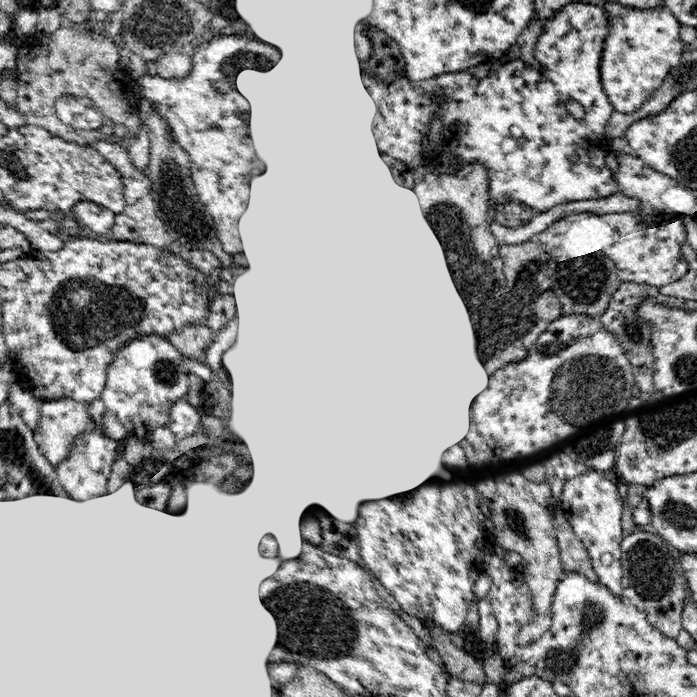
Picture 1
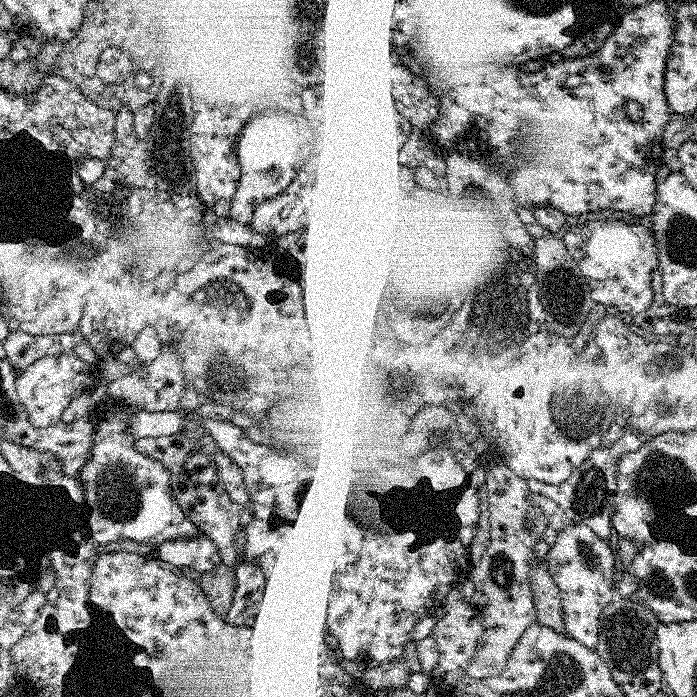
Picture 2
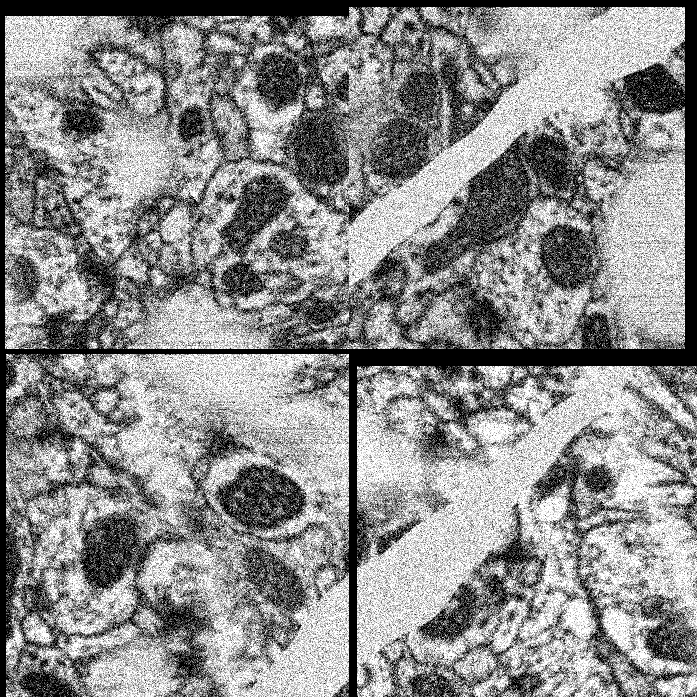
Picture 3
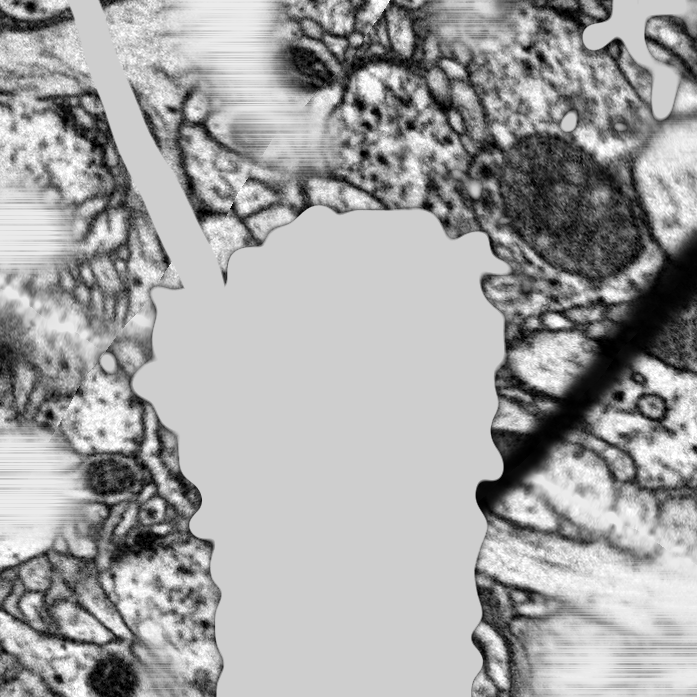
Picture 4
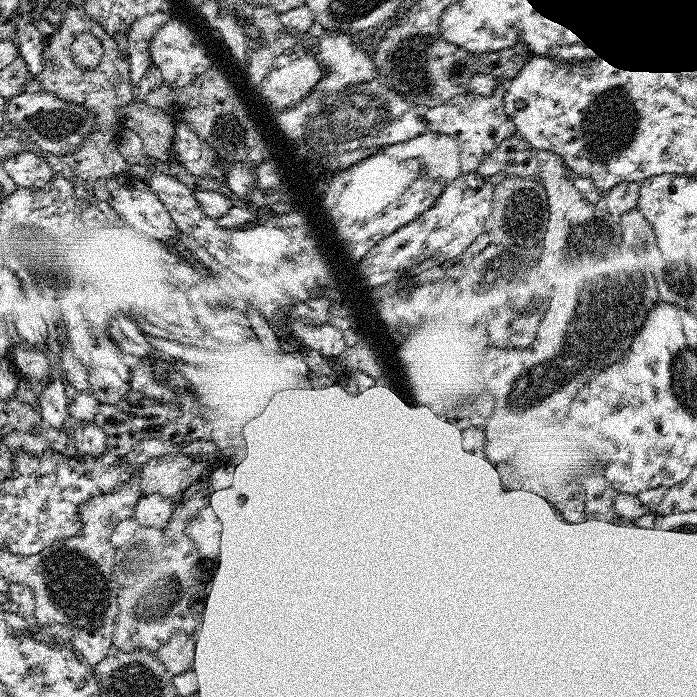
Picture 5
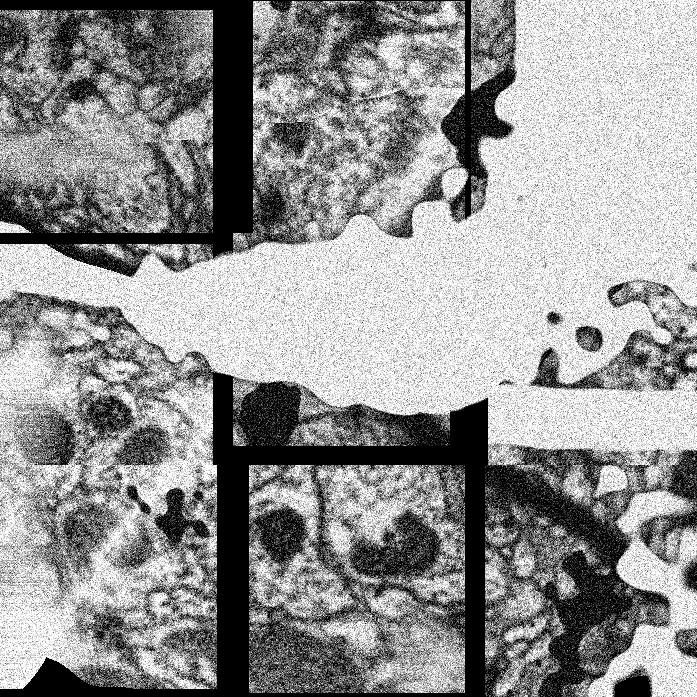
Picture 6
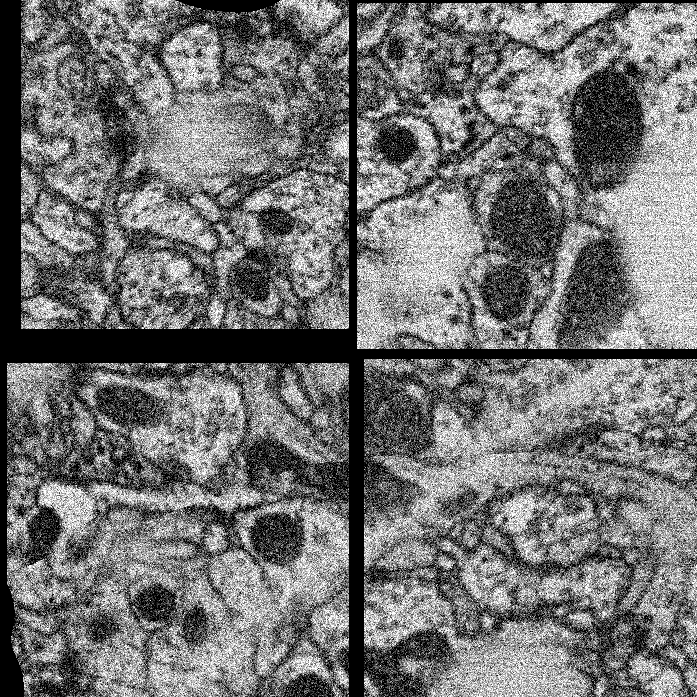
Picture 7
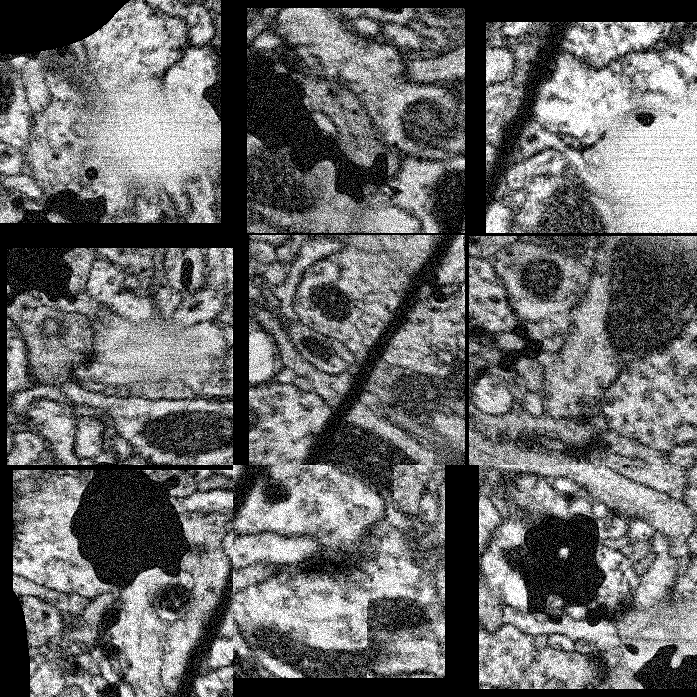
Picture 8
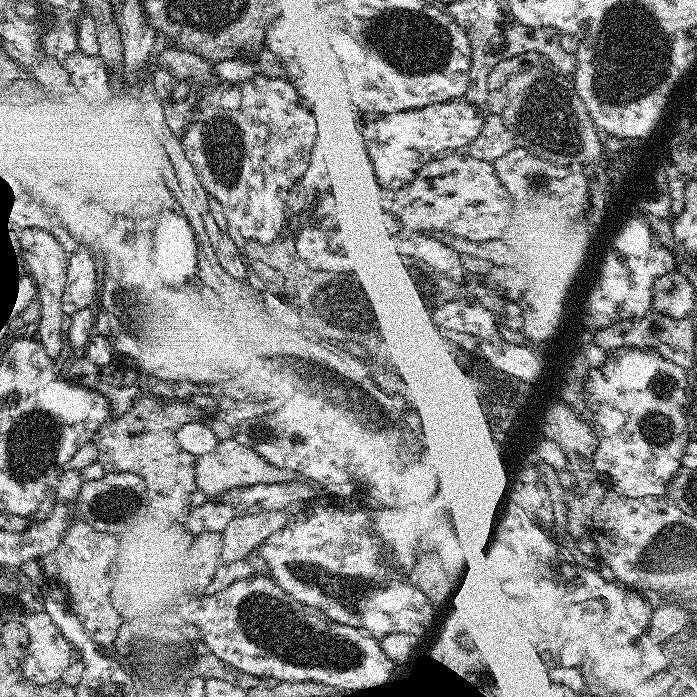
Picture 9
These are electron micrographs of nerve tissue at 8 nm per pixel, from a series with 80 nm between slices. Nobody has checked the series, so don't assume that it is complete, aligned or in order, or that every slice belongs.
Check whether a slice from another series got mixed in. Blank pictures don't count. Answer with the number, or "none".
4

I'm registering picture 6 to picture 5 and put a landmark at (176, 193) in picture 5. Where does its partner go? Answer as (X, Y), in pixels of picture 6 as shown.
(122, 94)

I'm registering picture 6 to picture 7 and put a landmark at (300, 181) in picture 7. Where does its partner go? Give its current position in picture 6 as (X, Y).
(280, 91)

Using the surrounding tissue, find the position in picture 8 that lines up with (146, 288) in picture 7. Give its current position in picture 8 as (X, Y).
(201, 354)

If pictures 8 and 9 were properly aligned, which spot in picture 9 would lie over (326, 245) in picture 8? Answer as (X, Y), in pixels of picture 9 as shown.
(229, 64)

